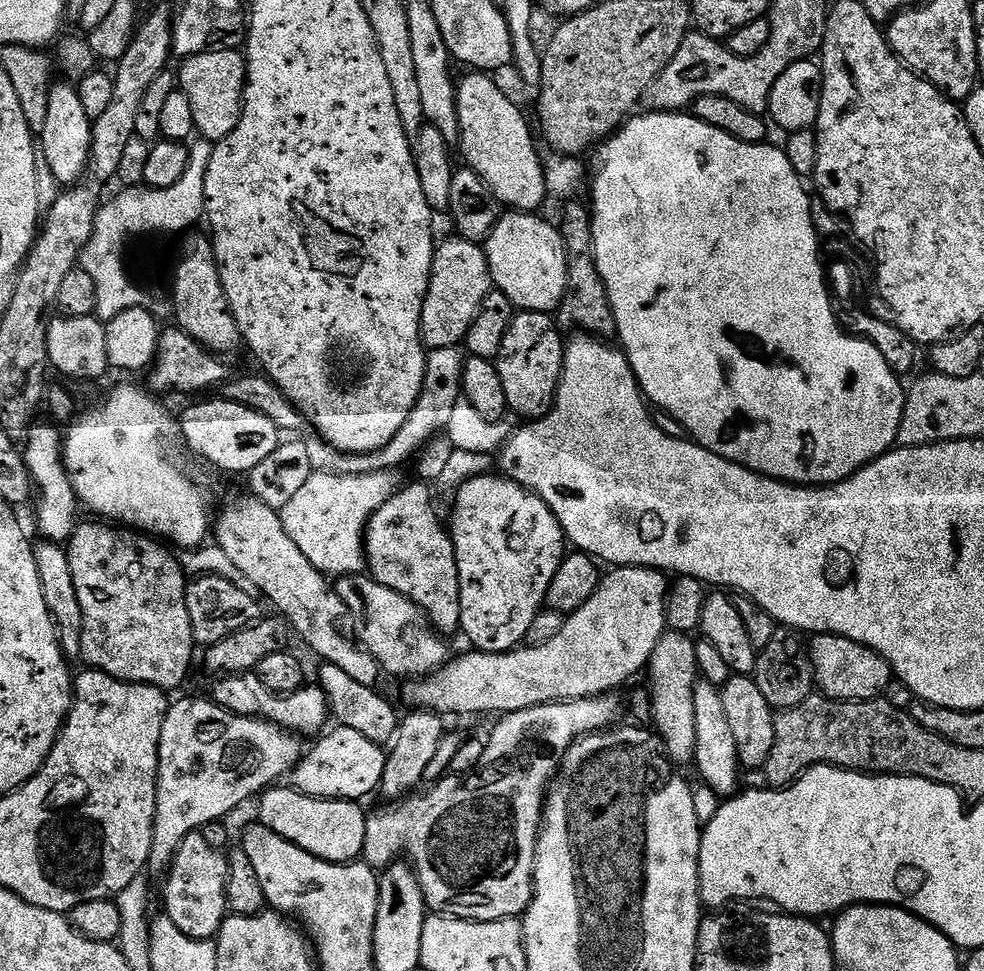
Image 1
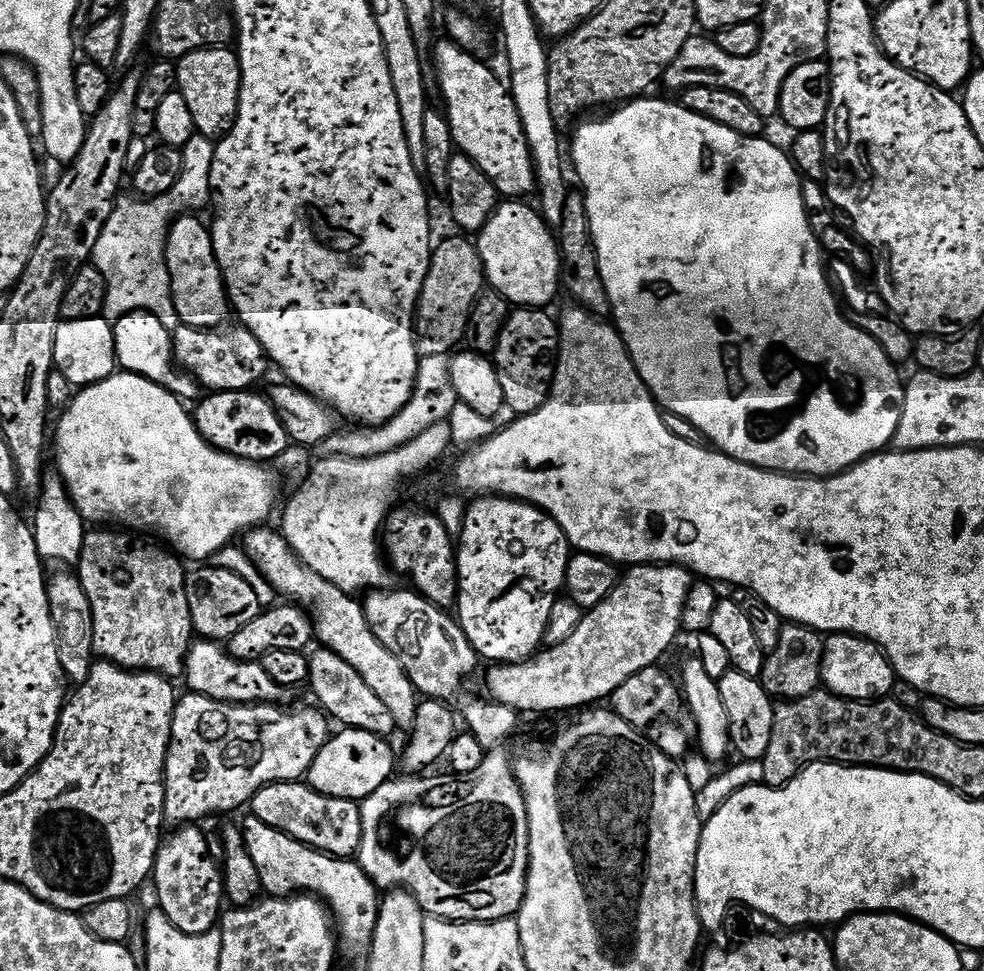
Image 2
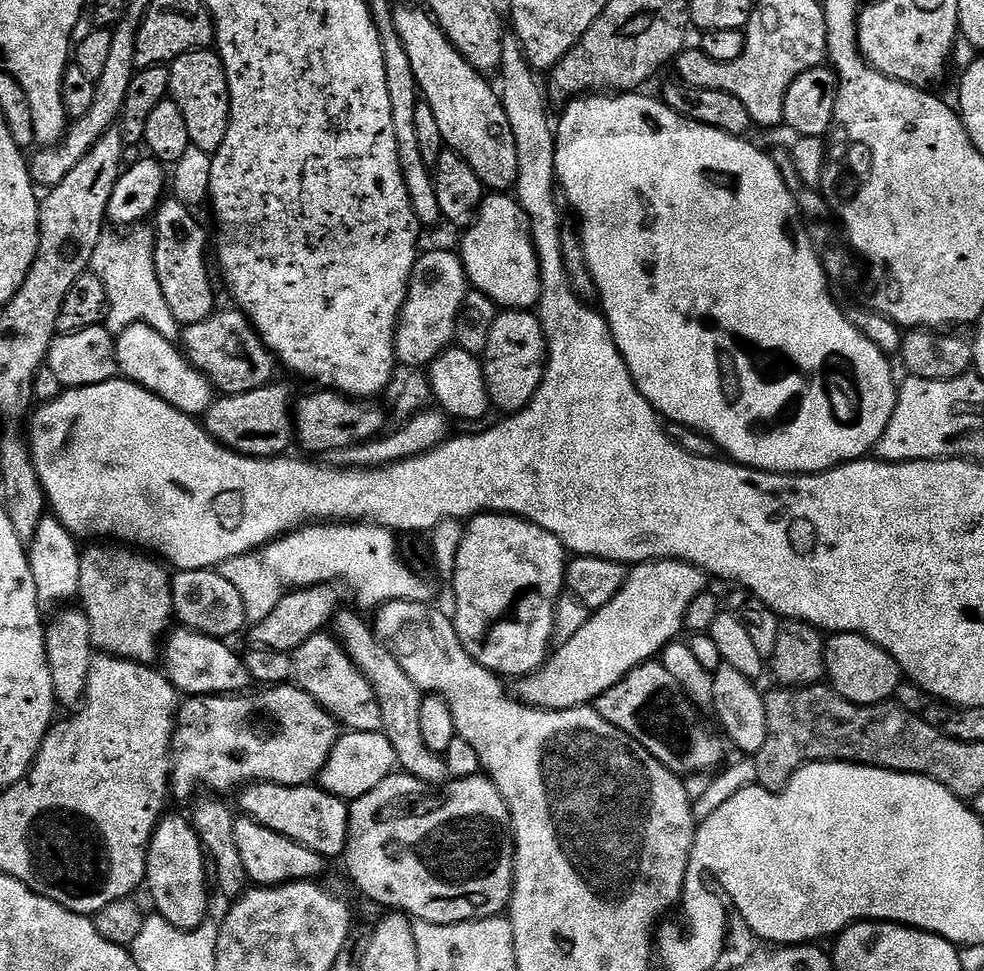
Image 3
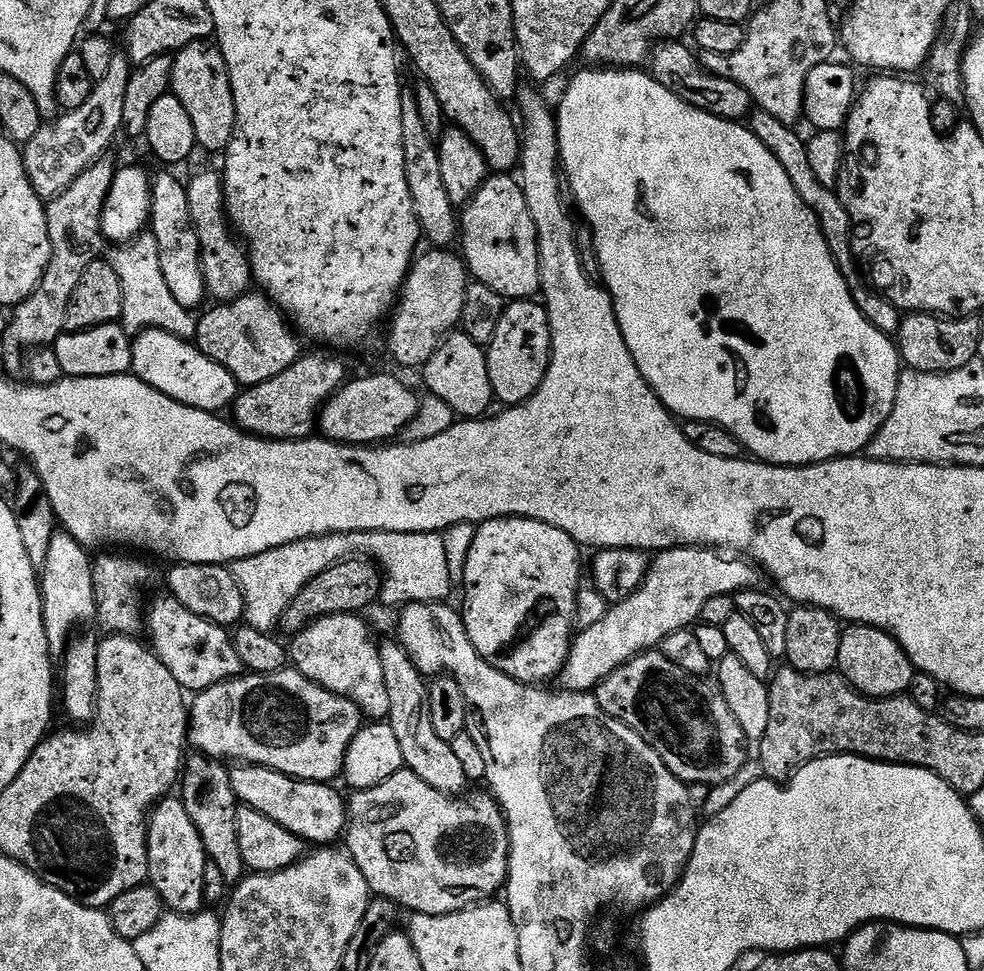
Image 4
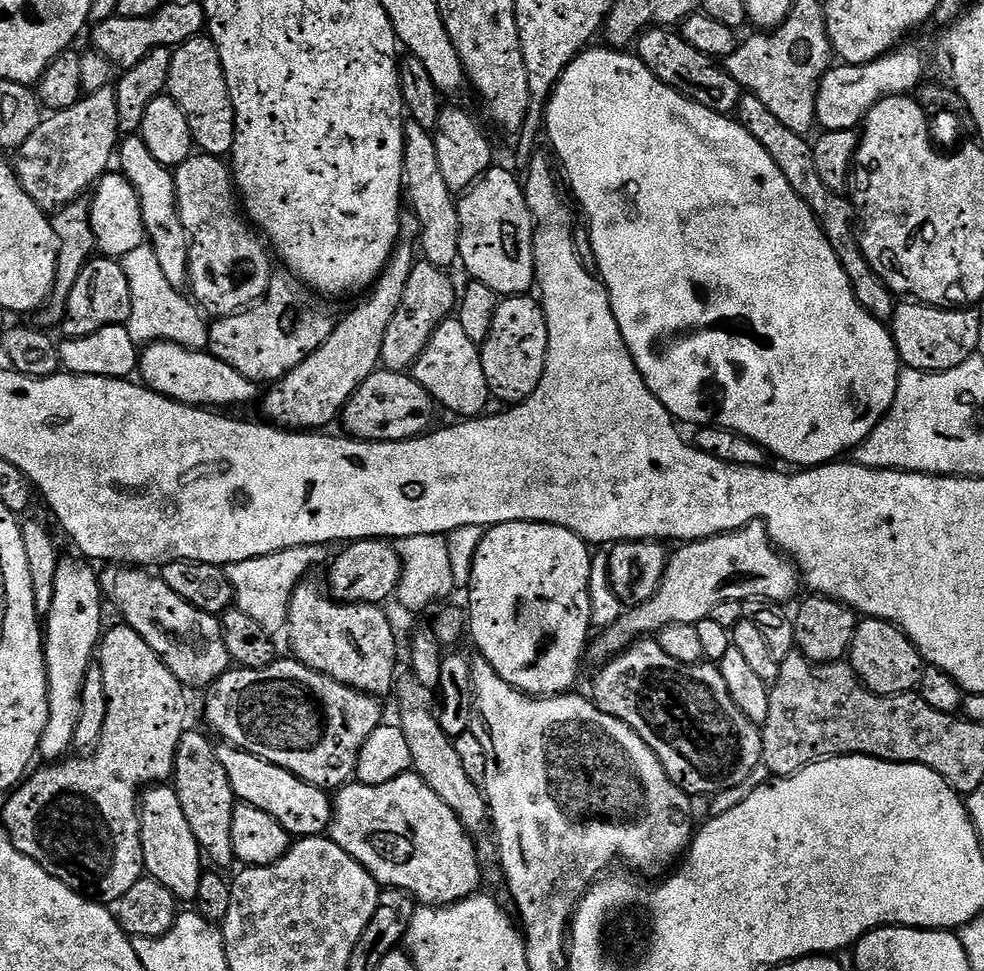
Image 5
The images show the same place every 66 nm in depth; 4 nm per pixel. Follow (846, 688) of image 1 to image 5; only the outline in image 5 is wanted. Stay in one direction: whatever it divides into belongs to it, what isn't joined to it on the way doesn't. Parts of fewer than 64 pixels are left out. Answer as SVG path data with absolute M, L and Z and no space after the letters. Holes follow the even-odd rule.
M871 618L861 619L857 623L846 660L856 671L861 684L879 696L901 696L904 692L912 692L919 685L926 667L914 642L910 642L902 629L885 620Z

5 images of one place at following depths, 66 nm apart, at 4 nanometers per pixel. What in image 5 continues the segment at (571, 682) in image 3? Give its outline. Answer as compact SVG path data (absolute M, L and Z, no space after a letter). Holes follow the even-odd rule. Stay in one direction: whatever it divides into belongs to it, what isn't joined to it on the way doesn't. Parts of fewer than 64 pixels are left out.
M753 522L739 532L684 542L677 548L680 549L669 555L660 589L644 604L629 607L612 625L599 633L597 640L595 637L591 641L591 659L593 656L599 662L607 662L637 640L659 633L667 624L696 625L698 621L711 617L718 602L760 599L764 602L795 601L796 591L801 591L802 581L795 564L778 551L763 523Z

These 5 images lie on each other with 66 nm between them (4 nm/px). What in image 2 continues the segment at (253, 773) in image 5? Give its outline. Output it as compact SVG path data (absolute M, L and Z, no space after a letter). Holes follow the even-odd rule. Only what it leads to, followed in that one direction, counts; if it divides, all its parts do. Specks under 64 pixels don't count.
M281 782L267 784L252 795L251 815L293 836L298 842L308 844L327 856L352 858L359 853L362 842L362 814L360 804L354 800L343 800L315 792L304 782Z

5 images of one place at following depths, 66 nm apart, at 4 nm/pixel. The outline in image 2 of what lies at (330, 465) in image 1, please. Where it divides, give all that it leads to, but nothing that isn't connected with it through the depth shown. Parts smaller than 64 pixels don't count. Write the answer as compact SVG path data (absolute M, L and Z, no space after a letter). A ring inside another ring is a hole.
M430 355L420 359L419 370L416 371L415 388L410 401L403 406L402 411L394 419L388 420L377 428L354 428L352 432L337 432L317 445L317 453L324 458L329 456L346 457L349 460L369 460L382 454L392 453L396 449L409 444L423 431L437 425L438 422L449 421L458 404L457 391L454 390L450 378L451 357L449 355Z

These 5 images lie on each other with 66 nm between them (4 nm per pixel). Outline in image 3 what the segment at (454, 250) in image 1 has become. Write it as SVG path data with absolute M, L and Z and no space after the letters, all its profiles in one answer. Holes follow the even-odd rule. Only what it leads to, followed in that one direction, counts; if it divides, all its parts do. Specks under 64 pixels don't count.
M444 248L437 252L426 252L417 259L416 271L412 273L408 297L396 328L396 355L399 363L409 364L412 370L423 369L423 364L424 367L431 365L457 339L460 313L464 310L464 300L470 291L468 270L457 253L455 256Z

